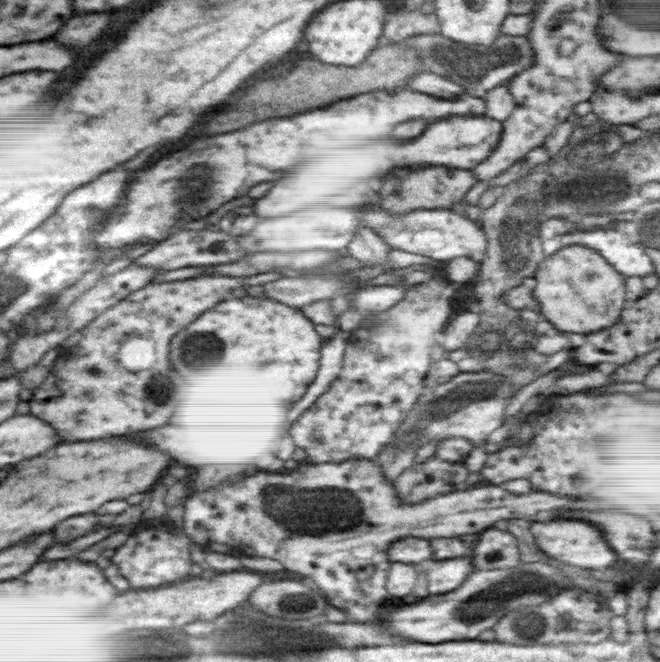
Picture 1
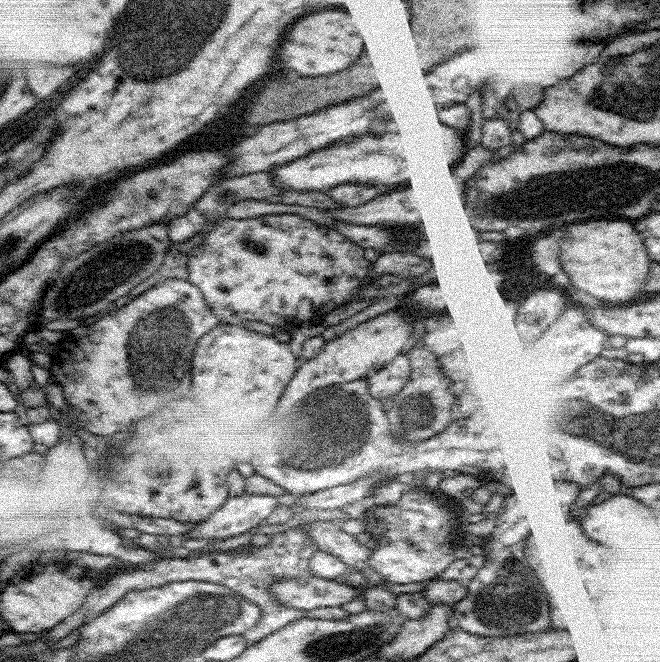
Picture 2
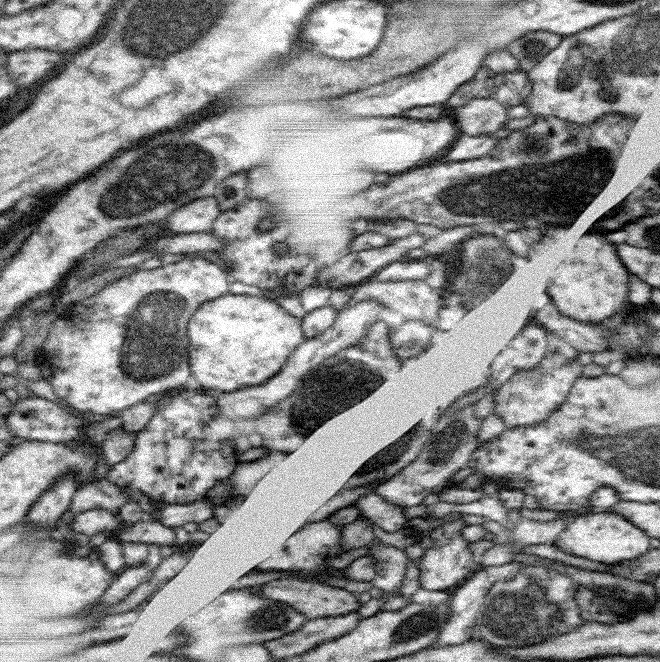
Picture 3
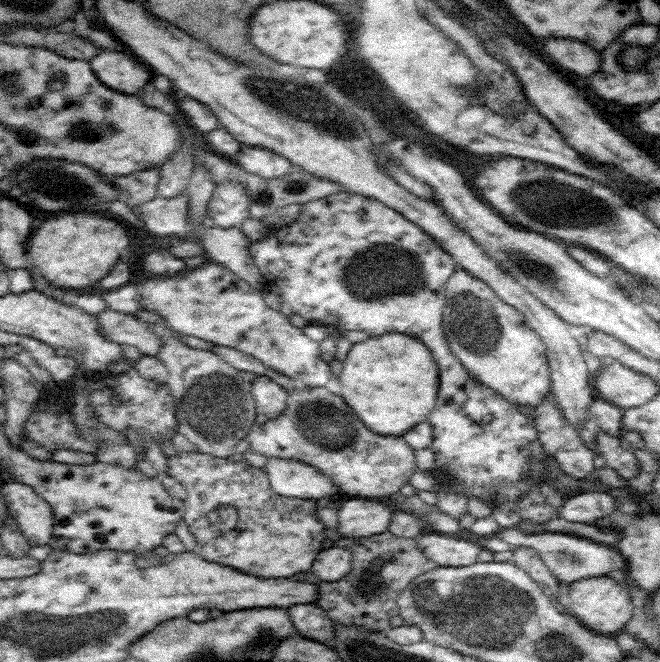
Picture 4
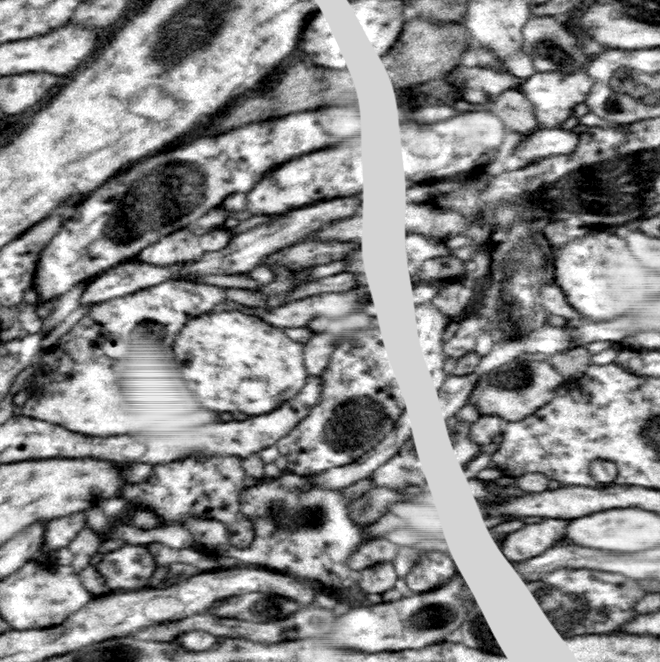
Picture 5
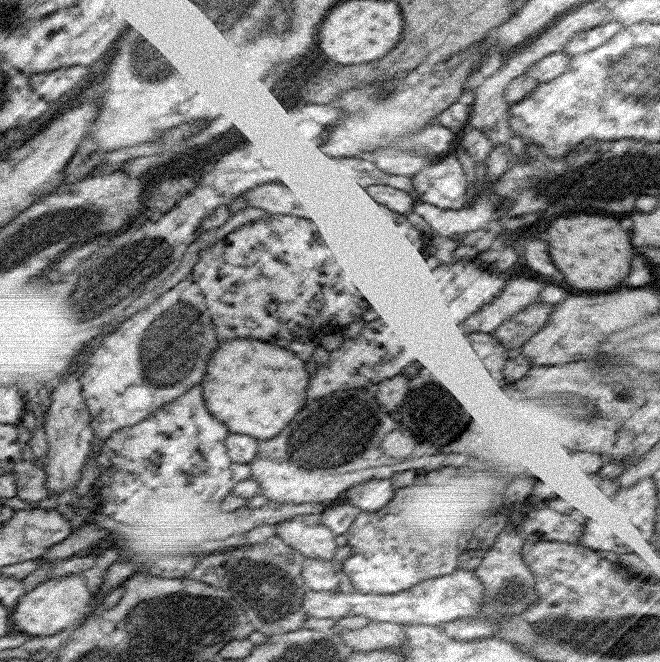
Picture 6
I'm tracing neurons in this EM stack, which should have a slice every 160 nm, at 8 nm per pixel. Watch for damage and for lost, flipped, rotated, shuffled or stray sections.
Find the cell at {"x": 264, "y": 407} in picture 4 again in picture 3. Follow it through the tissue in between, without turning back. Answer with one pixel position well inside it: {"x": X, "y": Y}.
{"x": 411, "y": 339}

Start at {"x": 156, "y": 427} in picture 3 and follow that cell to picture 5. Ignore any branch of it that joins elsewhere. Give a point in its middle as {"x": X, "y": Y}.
{"x": 211, "y": 487}

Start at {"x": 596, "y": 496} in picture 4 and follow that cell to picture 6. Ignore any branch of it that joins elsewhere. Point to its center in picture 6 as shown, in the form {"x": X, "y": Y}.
{"x": 32, "y": 532}

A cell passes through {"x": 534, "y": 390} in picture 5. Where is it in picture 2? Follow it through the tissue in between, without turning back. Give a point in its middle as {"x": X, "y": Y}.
{"x": 571, "y": 341}

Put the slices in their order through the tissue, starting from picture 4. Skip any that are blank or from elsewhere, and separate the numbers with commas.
4, 6, 2, 3, 5, 1

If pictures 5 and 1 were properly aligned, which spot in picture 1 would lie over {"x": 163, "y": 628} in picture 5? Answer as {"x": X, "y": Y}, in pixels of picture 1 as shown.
{"x": 183, "y": 622}

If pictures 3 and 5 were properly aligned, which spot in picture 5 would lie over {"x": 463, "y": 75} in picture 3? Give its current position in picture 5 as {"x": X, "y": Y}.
{"x": 491, "y": 76}

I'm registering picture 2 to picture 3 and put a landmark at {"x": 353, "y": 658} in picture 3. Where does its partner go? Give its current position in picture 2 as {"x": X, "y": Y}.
{"x": 331, "y": 650}

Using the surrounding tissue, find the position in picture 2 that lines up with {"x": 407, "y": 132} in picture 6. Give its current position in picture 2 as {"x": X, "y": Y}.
{"x": 379, "y": 144}

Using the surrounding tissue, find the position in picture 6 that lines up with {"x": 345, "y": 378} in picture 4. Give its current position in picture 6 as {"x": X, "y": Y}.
{"x": 302, "y": 389}

